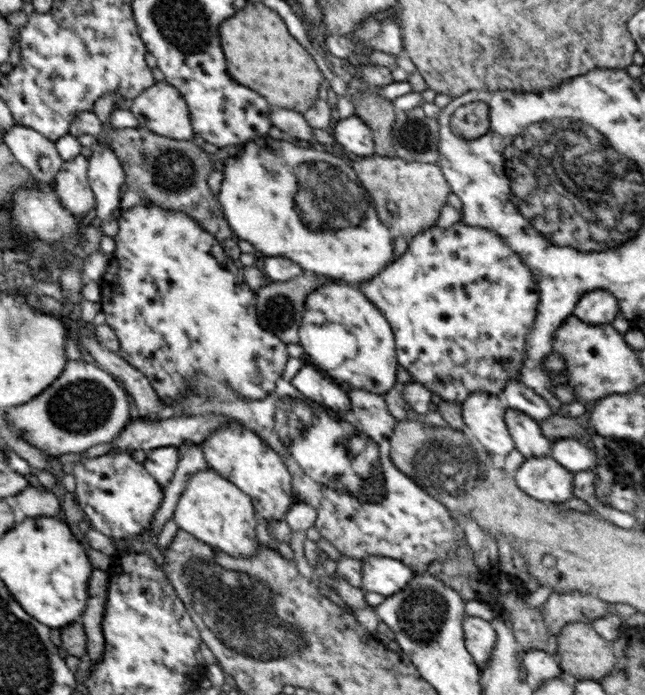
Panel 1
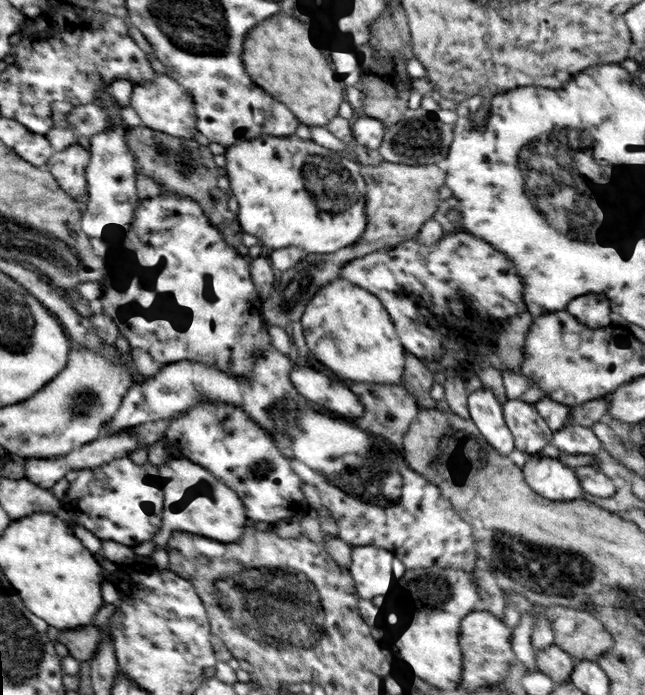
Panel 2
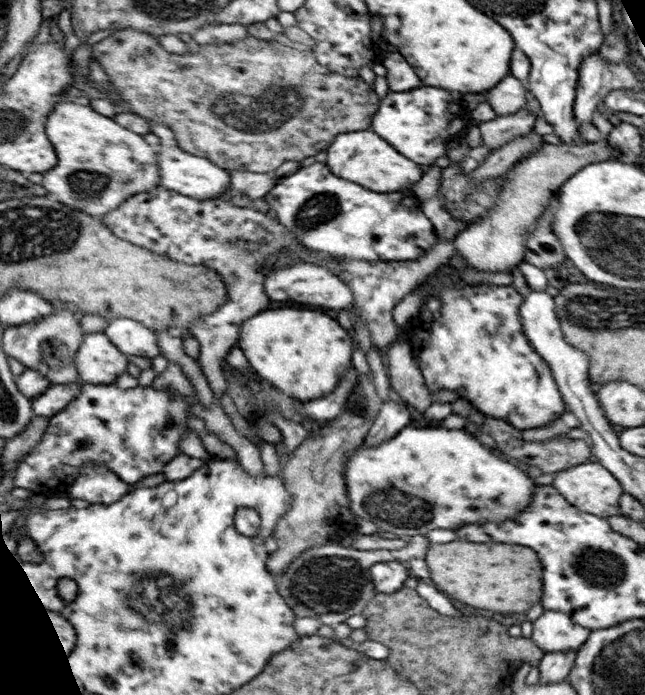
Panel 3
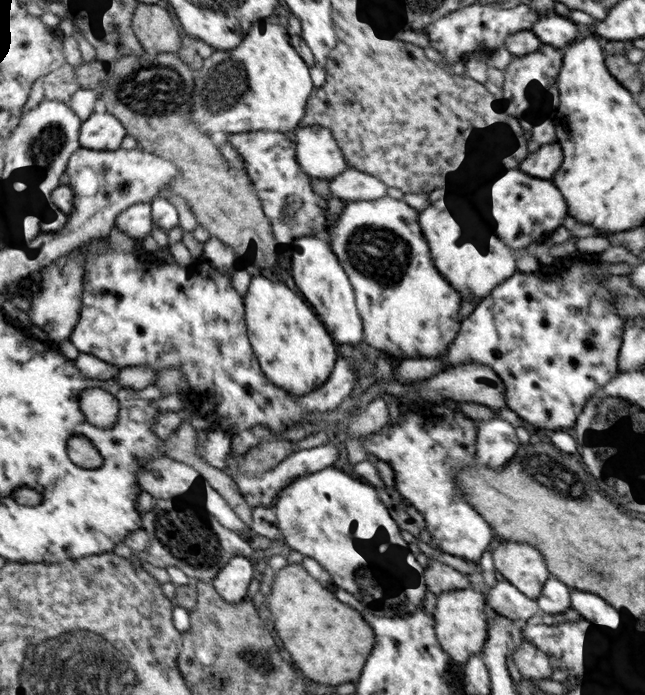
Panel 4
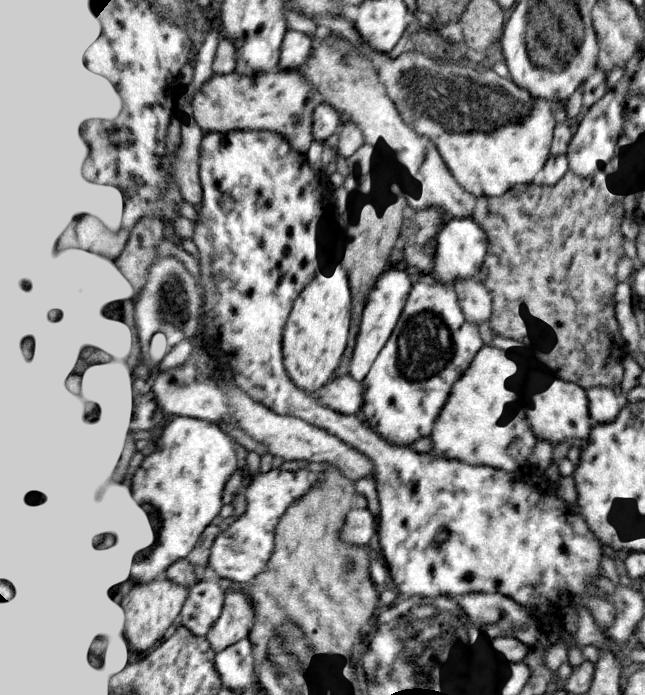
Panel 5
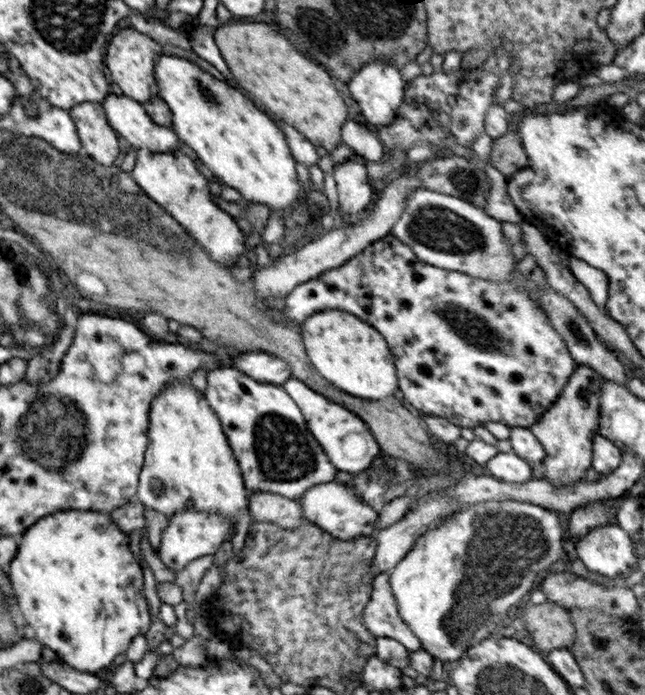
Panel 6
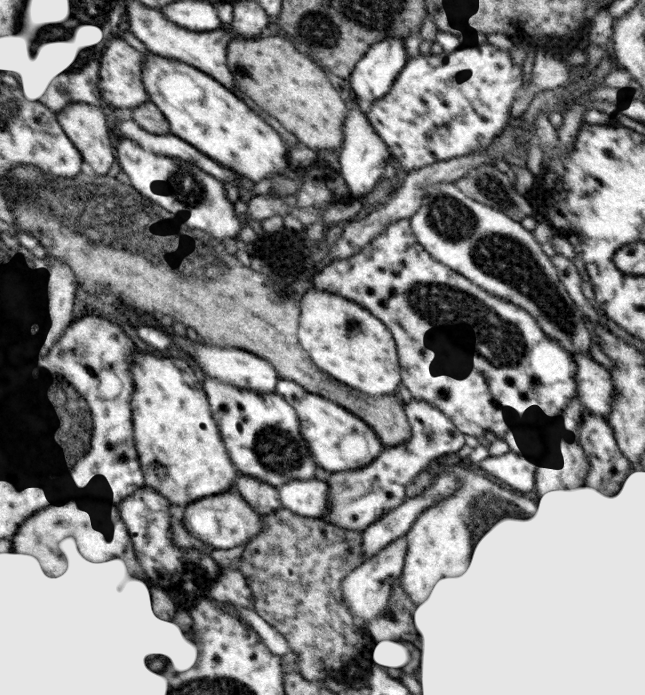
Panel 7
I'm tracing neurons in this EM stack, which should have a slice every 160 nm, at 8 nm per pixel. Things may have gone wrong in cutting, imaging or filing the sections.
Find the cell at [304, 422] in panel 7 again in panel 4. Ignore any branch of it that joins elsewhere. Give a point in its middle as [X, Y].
[319, 276]

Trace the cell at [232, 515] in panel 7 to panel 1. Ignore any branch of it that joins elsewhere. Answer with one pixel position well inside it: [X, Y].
[120, 497]

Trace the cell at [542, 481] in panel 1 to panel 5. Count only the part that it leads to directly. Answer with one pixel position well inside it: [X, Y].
[382, 18]

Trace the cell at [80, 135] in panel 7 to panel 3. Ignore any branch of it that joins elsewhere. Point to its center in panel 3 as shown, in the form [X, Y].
[624, 405]

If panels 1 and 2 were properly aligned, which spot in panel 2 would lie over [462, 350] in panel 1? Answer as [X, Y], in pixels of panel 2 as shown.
[461, 337]

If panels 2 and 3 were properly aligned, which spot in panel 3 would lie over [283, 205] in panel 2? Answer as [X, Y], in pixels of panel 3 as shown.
[429, 463]

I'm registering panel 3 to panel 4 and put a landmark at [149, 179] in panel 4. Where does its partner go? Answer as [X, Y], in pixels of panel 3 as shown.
[85, 311]

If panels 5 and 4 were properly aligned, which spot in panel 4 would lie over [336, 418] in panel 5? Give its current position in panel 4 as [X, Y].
[371, 377]

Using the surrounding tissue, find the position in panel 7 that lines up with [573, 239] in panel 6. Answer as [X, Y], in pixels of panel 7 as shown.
[571, 236]

